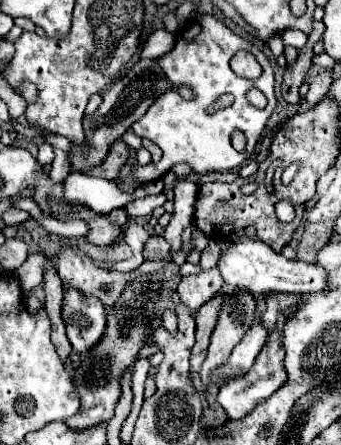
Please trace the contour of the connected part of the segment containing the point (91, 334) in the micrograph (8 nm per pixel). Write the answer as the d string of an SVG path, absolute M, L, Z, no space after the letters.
M65 287L61 317L73 351L77 353L89 351L101 339L107 325L103 303L97 297L79 293L79 289Z

